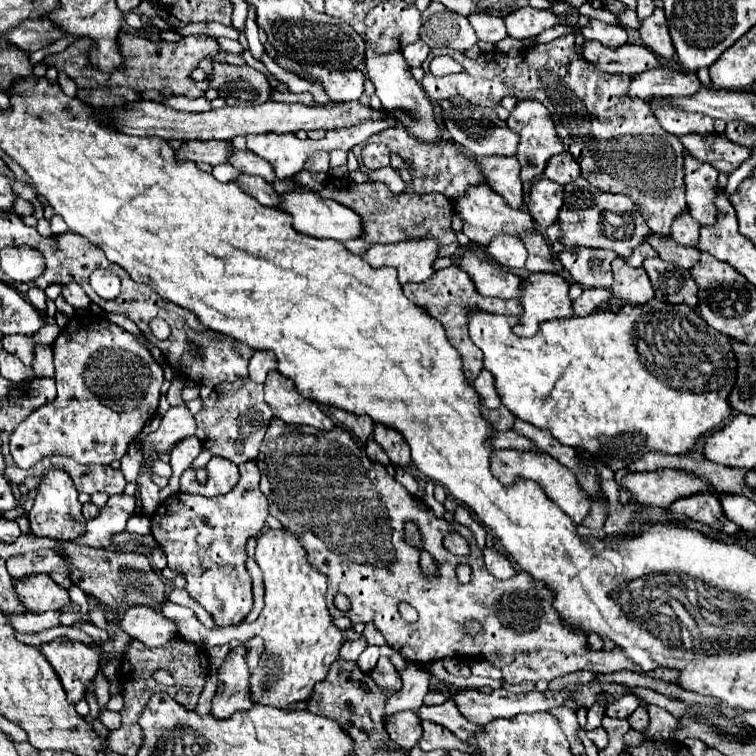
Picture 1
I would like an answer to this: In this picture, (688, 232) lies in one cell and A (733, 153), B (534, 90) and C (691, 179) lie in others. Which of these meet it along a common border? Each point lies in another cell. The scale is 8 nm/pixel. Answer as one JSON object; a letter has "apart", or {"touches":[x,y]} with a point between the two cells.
{"A":"apart","B":{"touches":[673,220]},"C":{"touches":[694,217]}}

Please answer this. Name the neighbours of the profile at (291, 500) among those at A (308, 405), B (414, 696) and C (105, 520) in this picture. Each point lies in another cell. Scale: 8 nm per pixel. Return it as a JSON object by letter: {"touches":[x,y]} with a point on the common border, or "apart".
{"A":{"touches":[304,424]},"B":{"touches":[408,659]},"C":"apart"}

